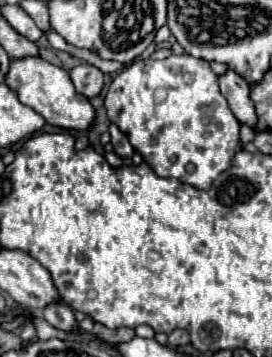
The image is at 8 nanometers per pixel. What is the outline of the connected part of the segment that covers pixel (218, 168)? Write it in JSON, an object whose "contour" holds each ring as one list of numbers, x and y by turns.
{"contour":[[171,54,165,60,145,58,131,62,111,82,105,96,105,108,109,120,127,134,131,146,141,152,143,160,155,170,157,176,177,178,201,190,207,190,217,174,231,166,233,154,241,148,239,120,233,116,229,104,219,92,217,74,209,68,209,62,201,58]]}

